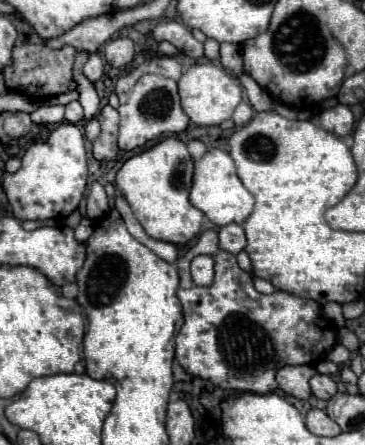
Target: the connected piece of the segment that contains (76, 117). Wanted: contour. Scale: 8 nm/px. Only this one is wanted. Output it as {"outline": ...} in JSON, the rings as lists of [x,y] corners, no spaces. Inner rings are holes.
{"outline":[[[72,101],[66,105],[66,121],[68,123],[78,123],[84,119],[84,113],[82,113],[82,105],[78,101]]]}

